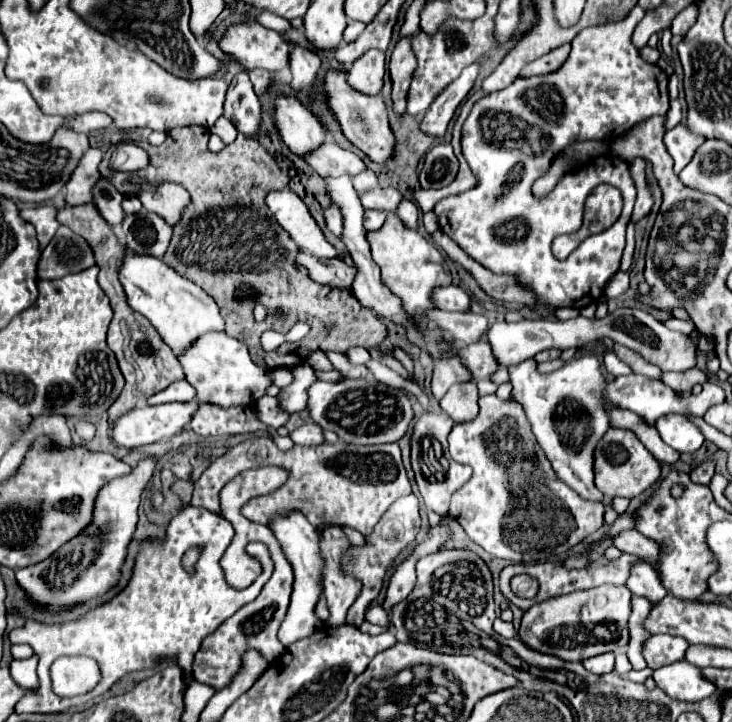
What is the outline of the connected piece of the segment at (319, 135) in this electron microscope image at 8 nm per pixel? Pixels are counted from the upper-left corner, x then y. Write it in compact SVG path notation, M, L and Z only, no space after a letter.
M293 97L277 99L275 125L285 145L299 157L315 151L315 147L323 145L323 141L327 139L327 133L323 131L315 115Z

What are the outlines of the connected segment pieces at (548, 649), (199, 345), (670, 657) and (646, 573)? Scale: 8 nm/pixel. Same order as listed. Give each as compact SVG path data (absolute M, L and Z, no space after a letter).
M603 585L595 589L585 589L585 591L573 591L569 595L559 595L553 599L547 599L543 603L533 605L521 621L519 637L523 643L527 643L531 649L557 655L565 661L583 661L593 655L617 651L629 643L629 629L627 621L631 615L631 597L633 593L625 585Z
M207 333L199 337L181 357L179 357L185 379L195 387L197 401L199 403L211 403L219 405L223 409L227 407L251 407L257 403L265 393L267 387L273 385L271 371L259 369L253 359L249 357L247 345L227 337L227 333Z
M653 635L645 643L645 661L651 669L659 669L663 665L671 665L675 661L685 659L689 643L683 637L673 637L673 635Z
M639 563L631 569L631 577L627 581L627 587L635 595L649 599L653 605L659 603L667 595L667 589L661 585L661 579L655 573L655 569L651 569L651 565L645 565L645 563L643 565Z

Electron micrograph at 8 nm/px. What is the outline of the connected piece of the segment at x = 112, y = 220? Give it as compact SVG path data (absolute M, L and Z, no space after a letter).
M103 177L99 179L97 187L93 189L93 201L97 203L99 213L103 215L103 219L105 219L109 225L113 225L113 227L121 225L121 221L123 221L123 217L125 217L125 211L123 211L123 207L121 207L123 195L121 195L107 179L103 179Z

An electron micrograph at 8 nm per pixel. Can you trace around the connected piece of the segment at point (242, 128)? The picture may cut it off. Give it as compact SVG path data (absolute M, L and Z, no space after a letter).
M239 71L227 91L225 117L237 127L239 133L255 137L261 127L261 103L255 95L246 72Z

